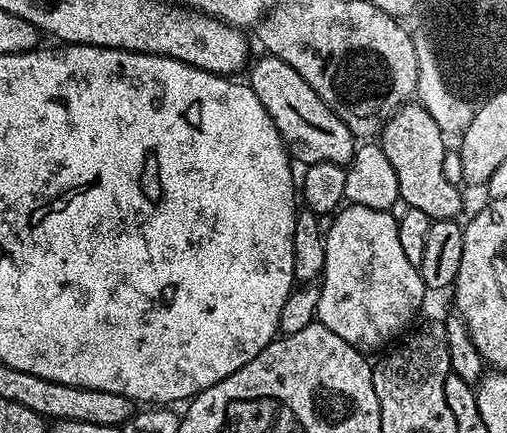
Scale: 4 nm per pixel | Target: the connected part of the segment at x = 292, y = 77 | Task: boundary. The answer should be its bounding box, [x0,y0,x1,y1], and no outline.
[248,57,356,166]

